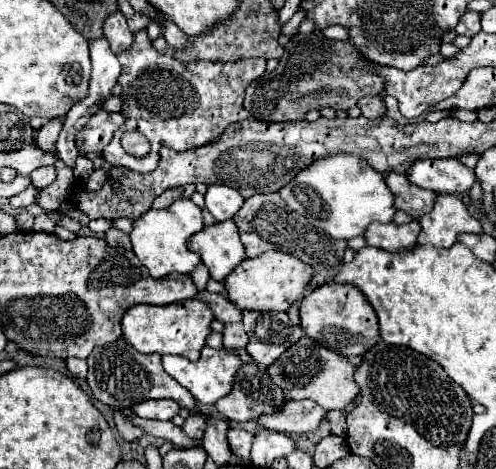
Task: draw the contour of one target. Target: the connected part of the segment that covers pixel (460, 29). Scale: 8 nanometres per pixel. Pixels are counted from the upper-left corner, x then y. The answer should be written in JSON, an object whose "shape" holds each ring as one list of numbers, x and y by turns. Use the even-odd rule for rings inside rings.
{"shape":[[474,10,464,12,454,30,456,30,456,34,462,34,462,36,470,36,470,38,476,36,480,32,480,14]]}

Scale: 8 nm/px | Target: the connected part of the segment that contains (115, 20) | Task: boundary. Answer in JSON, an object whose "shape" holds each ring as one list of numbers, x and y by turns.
{"shape":[[116,12,116,14,110,14,104,22,104,36,106,40,110,42,110,48,114,54,120,54,124,50,128,50,134,42,134,36,132,32,128,30,128,24,126,24,126,18]]}

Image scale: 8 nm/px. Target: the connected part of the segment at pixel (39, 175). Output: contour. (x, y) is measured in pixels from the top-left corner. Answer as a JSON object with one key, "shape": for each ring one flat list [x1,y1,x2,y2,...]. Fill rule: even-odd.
{"shape":[[42,166,42,168,34,170,34,172,30,174,30,178,32,178,32,184,42,190,42,188,46,188,46,186,50,186,50,184,54,182,56,170,54,170,54,166]]}

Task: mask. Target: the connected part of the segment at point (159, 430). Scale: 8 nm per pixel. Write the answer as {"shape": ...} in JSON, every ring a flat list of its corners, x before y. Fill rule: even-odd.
{"shape":[[132,416,130,418,132,424,140,426,144,432,156,436,156,438,164,438,164,440,170,440,174,442,178,448,192,448,192,446,200,446,202,440,194,442,194,438,186,438,186,434,182,434,182,428,174,426,172,422,160,422,160,420,146,420,146,418,138,418,138,416]]}

